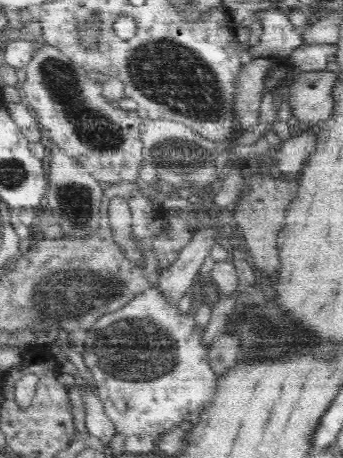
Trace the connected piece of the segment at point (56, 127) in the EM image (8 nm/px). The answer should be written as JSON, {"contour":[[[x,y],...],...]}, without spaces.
{"contour":[[[42,45],[32,54],[32,58],[26,64],[25,72],[26,80],[22,88],[26,98],[32,109],[36,111],[38,124],[55,145],[80,161],[98,182],[118,184],[120,181],[135,182],[137,178],[140,178],[138,170],[144,160],[139,128],[146,121],[140,118],[138,112],[124,111],[116,103],[108,102],[103,96],[102,85],[90,79],[88,73],[69,60],[61,50],[51,45]]]}

